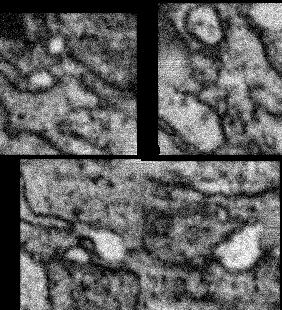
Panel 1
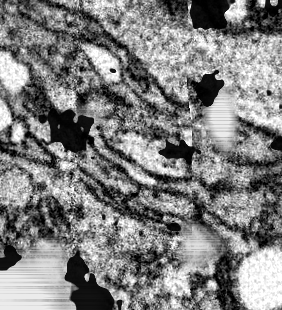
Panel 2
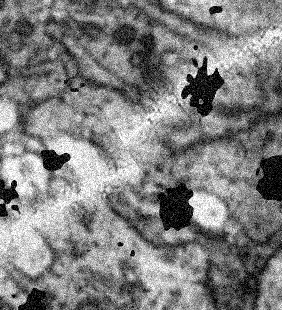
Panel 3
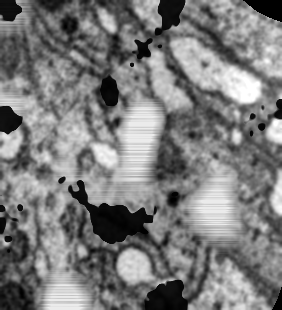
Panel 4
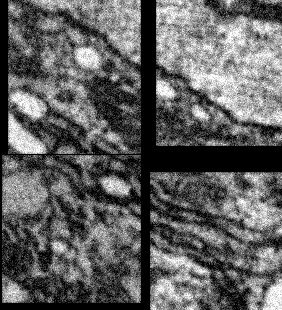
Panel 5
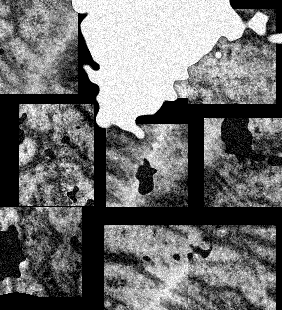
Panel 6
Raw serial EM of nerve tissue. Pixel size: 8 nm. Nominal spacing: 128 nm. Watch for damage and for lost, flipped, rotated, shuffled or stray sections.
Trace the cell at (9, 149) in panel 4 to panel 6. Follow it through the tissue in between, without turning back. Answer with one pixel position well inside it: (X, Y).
(27, 153)

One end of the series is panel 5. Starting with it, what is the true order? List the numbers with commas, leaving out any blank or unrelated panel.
5, 2, 6, 3, 1, 4

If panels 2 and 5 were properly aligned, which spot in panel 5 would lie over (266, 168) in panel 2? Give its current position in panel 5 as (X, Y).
(264, 189)

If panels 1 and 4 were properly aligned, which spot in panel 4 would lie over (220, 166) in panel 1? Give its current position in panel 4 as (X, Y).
(259, 45)

